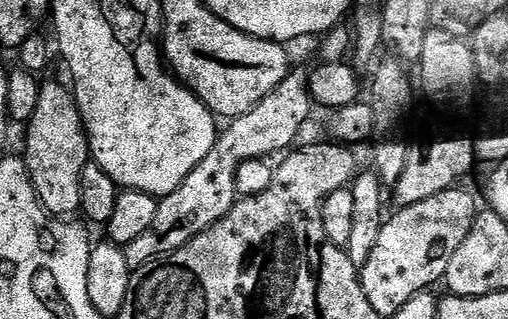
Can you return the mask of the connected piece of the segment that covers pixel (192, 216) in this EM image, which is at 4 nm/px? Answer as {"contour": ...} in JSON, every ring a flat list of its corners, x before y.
{"contour":[[291,74,252,110,248,110,243,116,233,117,227,123,230,125,221,129,212,150,208,150,208,158,204,158,200,166,196,166,196,170,192,170,192,174,184,178,177,190,159,199,152,226,148,226,148,230,144,230,140,238,124,246,130,269,137,270,146,264,153,264,159,256,166,256,184,247,192,238,227,216,234,209,238,196,236,170,240,170,240,166,249,160,270,158,273,152,285,153,295,143,293,140,301,134,302,127,310,116,310,108,312,109,312,101,307,81,303,77,301,80,297,74]]}

